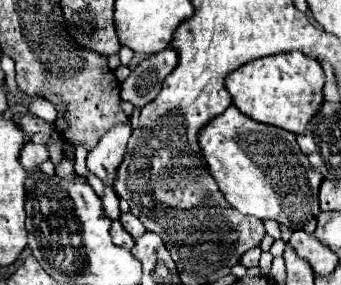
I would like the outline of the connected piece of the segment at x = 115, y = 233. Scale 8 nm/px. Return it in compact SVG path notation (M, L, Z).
M120 221L112 223L110 235L112 235L112 243L116 243L118 247L128 247L128 249L134 247L134 239L128 235L128 231L124 231L124 227L120 225Z

